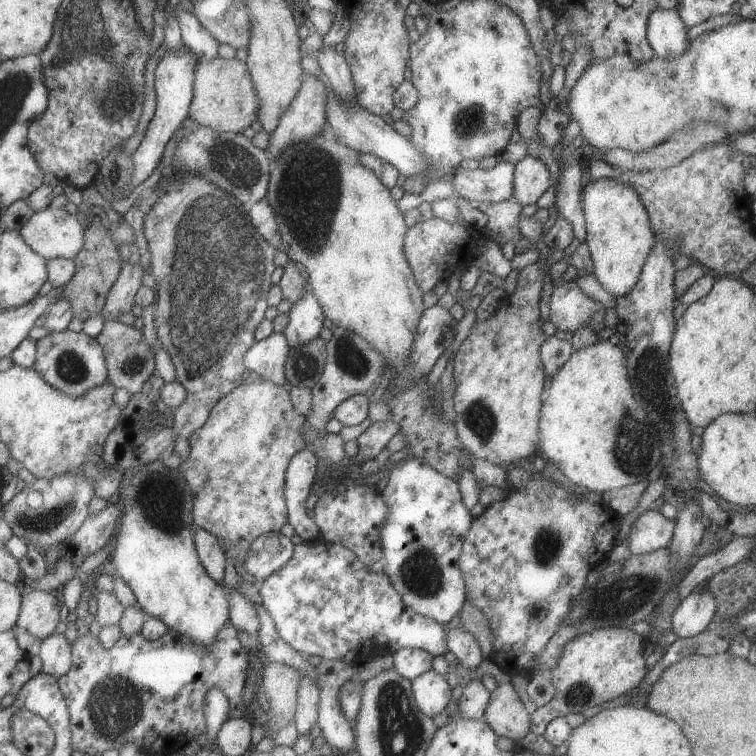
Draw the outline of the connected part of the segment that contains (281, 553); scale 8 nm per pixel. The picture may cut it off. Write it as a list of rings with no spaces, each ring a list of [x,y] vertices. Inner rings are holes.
[[[279,531],[257,535],[246,550],[241,570],[251,574],[260,585],[291,558],[293,547],[289,538]]]

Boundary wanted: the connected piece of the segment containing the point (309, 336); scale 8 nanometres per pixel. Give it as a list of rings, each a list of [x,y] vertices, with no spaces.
[[[310,288],[292,304],[288,311],[288,321],[282,330],[290,348],[299,348],[318,337],[323,327],[324,314]]]

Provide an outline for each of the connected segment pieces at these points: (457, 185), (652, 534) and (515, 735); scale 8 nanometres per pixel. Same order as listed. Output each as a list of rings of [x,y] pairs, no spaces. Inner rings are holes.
[[[508,162],[497,163],[493,168],[487,170],[479,168],[468,170],[459,166],[453,171],[448,171],[441,179],[451,184],[454,194],[468,202],[500,203],[512,200],[513,171],[514,165]]]
[[[646,509],[630,526],[626,546],[631,555],[663,548],[673,534],[675,523],[657,510]]]
[[[510,681],[501,682],[490,693],[481,720],[496,736],[515,741],[529,732],[530,712],[524,707],[521,696]]]

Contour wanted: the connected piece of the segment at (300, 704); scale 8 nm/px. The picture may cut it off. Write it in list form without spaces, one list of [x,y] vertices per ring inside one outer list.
[[[300,674],[293,720],[297,734],[309,734],[309,730],[316,724],[318,700],[318,686],[314,685],[305,675]]]

